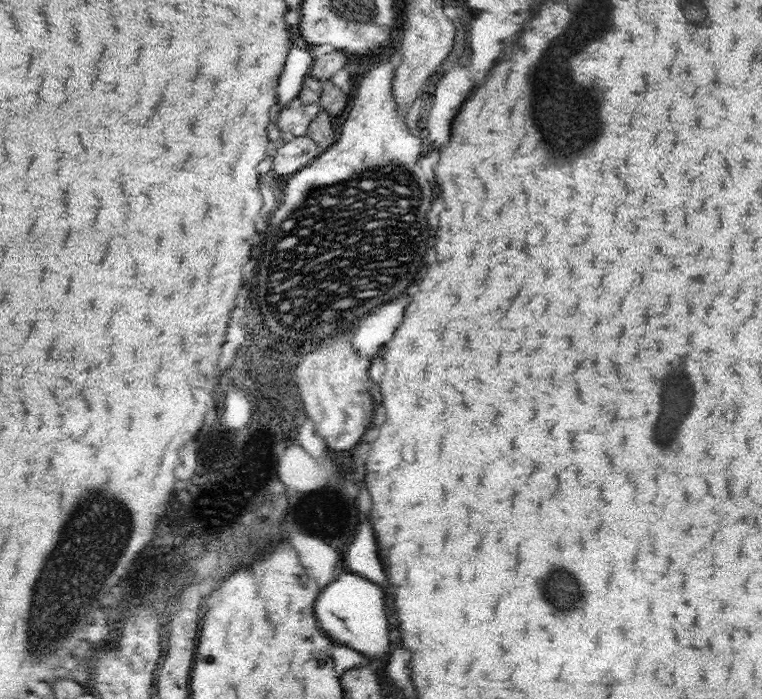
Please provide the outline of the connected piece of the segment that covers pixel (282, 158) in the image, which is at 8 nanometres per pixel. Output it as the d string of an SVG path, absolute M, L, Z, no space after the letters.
M305 134L273 148L273 170L275 174L295 174L317 158L319 158L317 142Z

